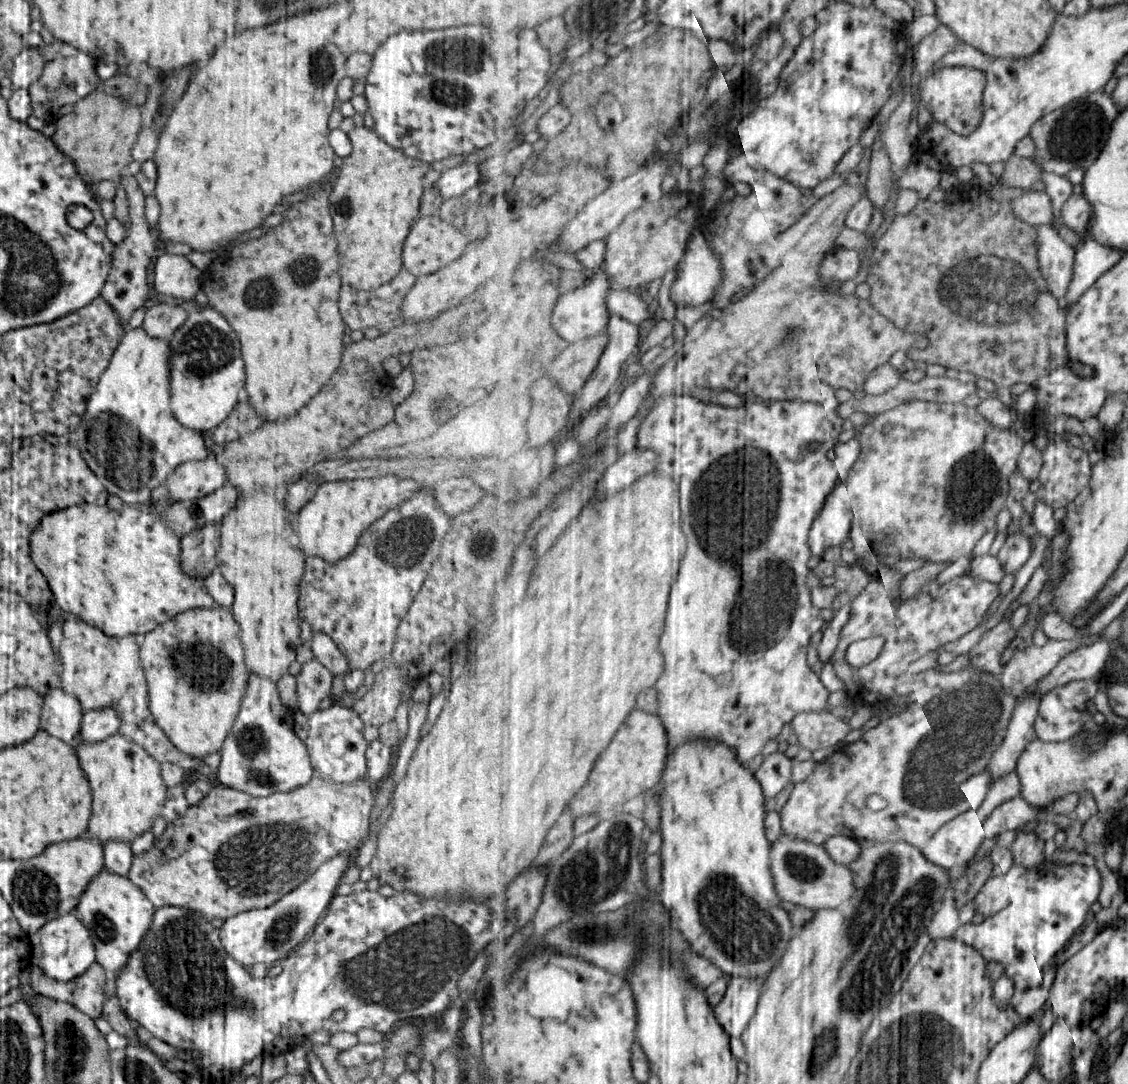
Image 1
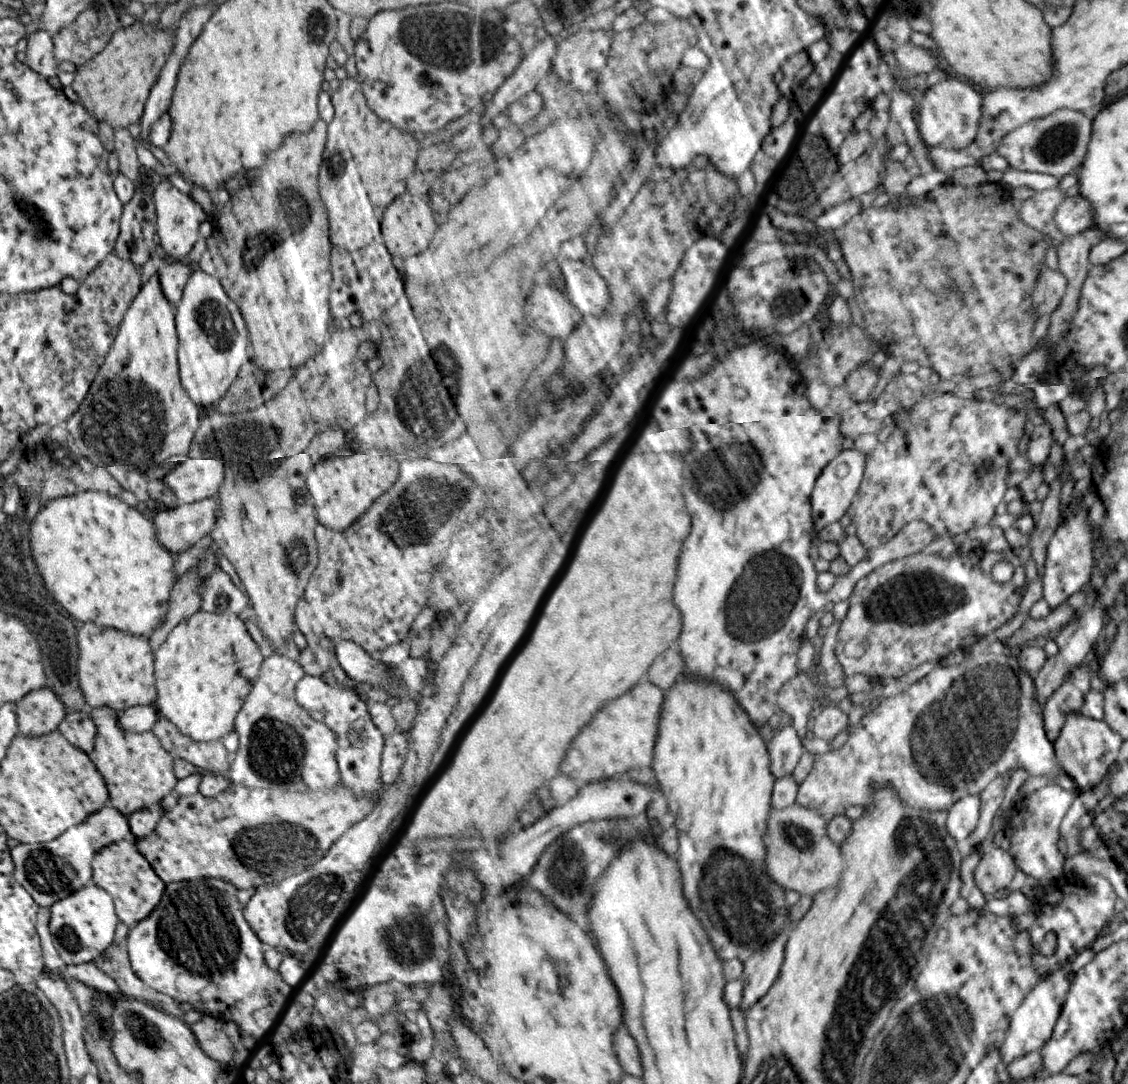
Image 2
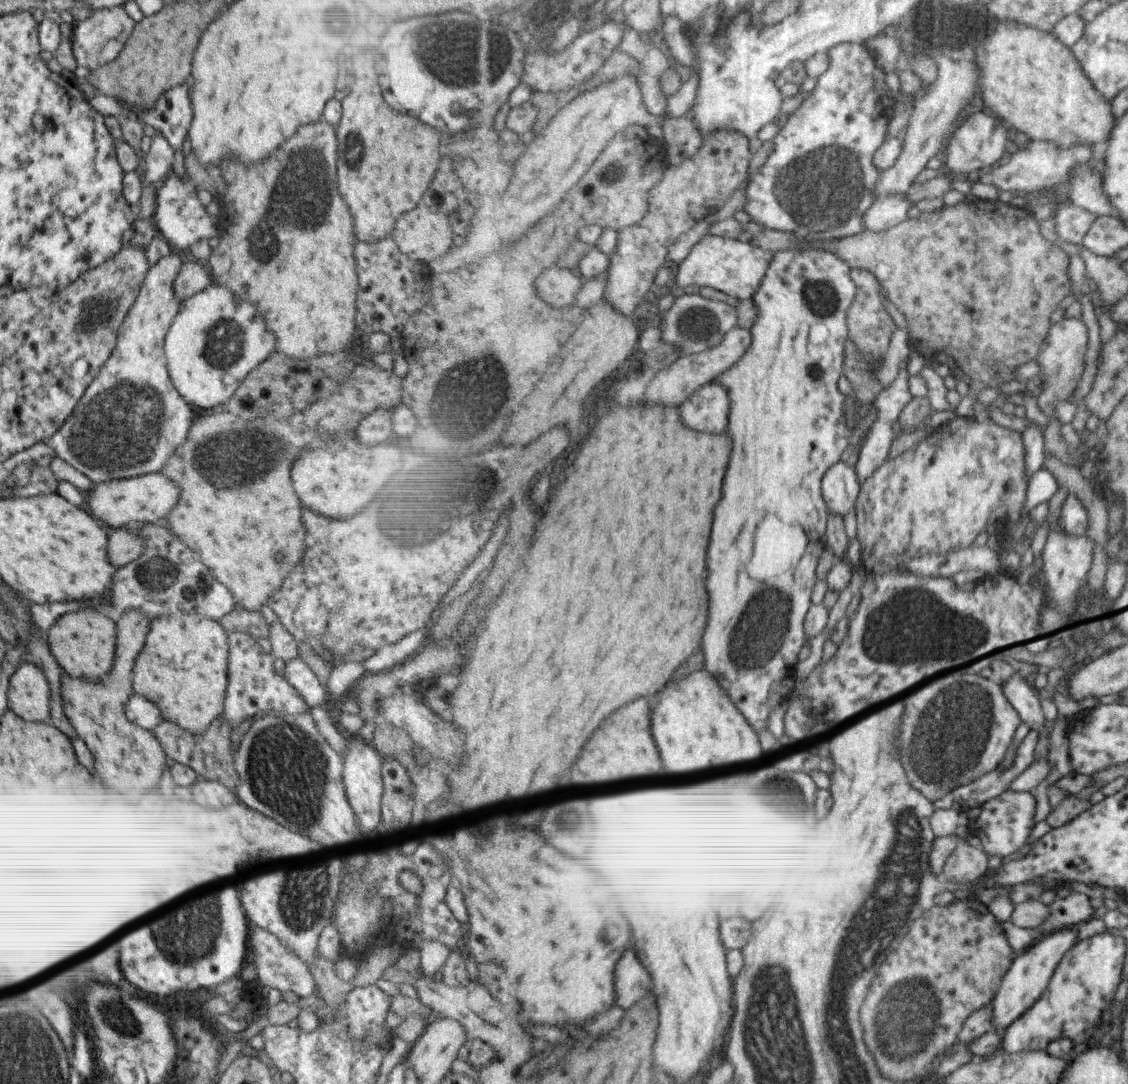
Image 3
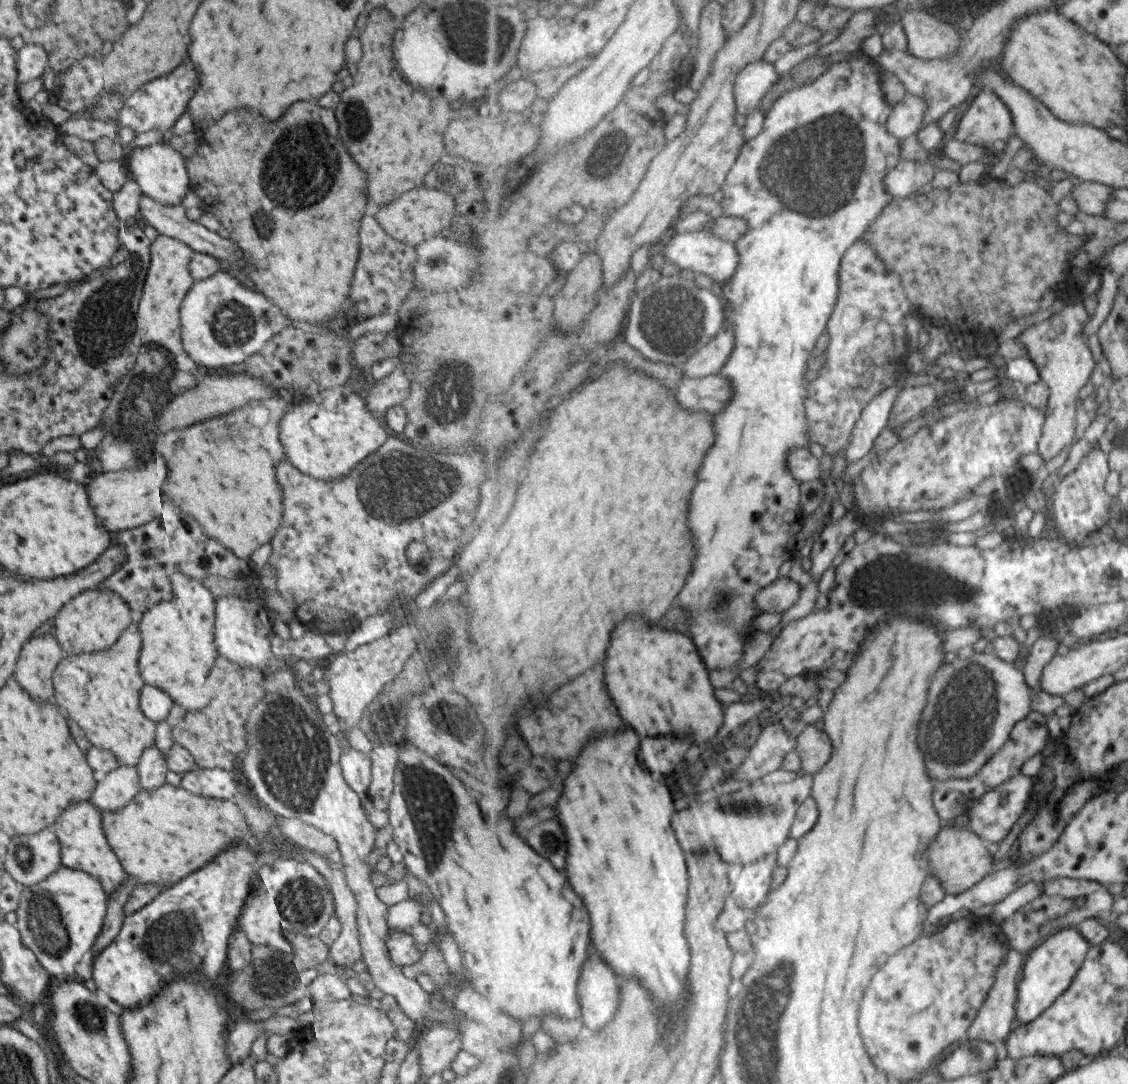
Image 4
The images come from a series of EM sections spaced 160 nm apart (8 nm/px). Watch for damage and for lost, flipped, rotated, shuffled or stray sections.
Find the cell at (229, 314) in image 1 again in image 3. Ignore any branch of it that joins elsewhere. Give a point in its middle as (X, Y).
(285, 237)

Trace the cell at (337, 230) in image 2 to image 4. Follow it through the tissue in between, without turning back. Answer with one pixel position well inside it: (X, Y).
(395, 134)

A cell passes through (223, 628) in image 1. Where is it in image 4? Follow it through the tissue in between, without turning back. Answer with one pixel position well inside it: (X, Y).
(179, 652)

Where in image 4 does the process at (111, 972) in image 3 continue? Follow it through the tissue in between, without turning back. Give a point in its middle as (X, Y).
(115, 901)

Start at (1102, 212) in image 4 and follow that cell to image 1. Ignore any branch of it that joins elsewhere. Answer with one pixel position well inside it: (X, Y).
(1034, 207)

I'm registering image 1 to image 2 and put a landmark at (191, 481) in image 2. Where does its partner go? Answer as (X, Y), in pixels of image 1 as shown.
(176, 488)

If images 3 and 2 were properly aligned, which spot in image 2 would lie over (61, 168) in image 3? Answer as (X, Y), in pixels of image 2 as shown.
(56, 162)

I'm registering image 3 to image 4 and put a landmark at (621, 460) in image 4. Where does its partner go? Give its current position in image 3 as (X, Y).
(655, 461)

